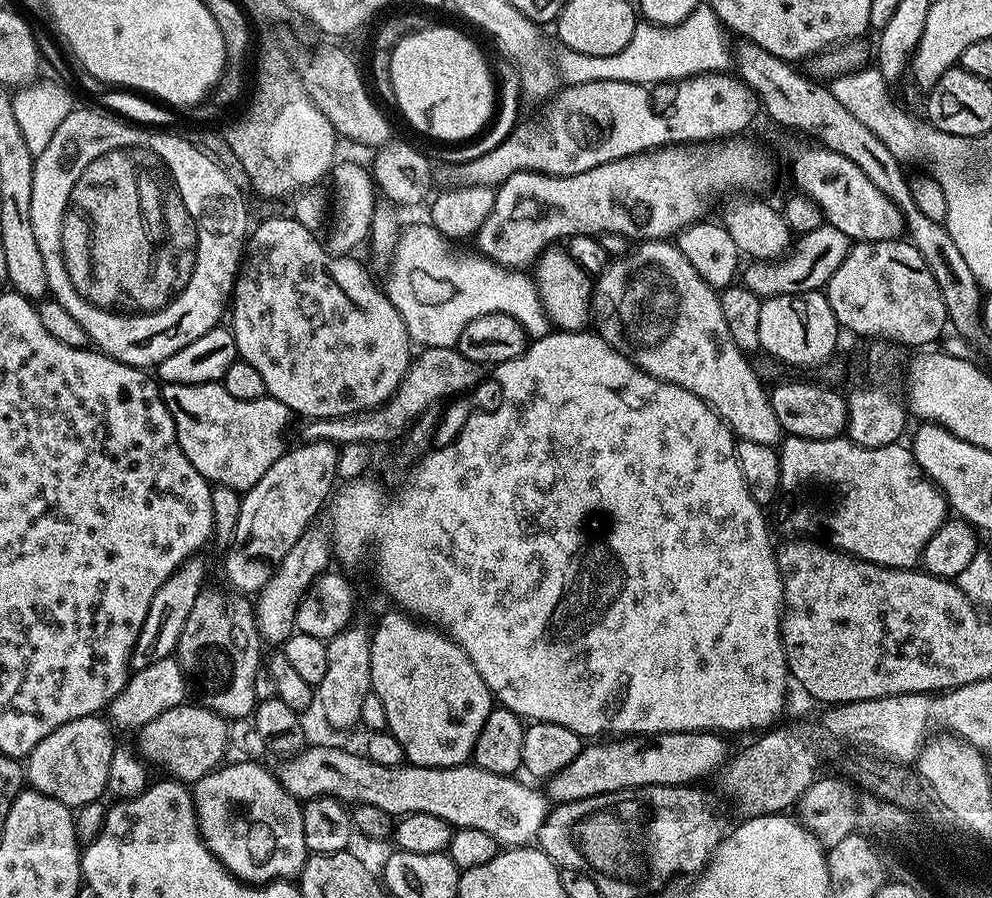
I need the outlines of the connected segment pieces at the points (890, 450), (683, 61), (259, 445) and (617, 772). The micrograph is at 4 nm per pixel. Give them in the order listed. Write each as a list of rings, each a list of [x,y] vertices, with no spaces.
[[[785,435],[782,440],[780,453],[780,491],[800,492],[796,496],[796,501],[792,504],[792,524],[797,528],[797,533],[808,534],[813,528],[816,532],[821,532],[827,543],[833,548],[840,549],[841,552],[849,552],[851,556],[855,556],[858,560],[869,560],[875,564],[880,564],[884,568],[911,568],[915,569],[921,563],[924,555],[924,547],[930,542],[930,538],[936,531],[942,527],[946,517],[950,512],[950,505],[944,499],[944,493],[933,483],[931,477],[927,475],[918,466],[918,462],[914,458],[911,447],[905,446],[903,443],[897,442],[887,444],[881,448],[863,448],[852,443],[851,440],[843,435],[835,436],[833,440],[803,440],[797,436]]]
[[[707,6],[694,9],[676,24],[640,22],[634,30],[634,38],[630,38],[630,42],[626,42],[618,54],[595,56],[561,51],[560,76],[565,85],[609,80],[655,86],[684,80],[688,76],[700,76],[703,72],[723,72],[729,67],[730,52],[724,49],[724,42],[720,38],[721,26],[715,12]]]
[[[217,382],[164,384],[162,395],[174,418],[182,454],[209,485],[249,492],[290,447],[288,423],[294,420],[294,413],[267,394],[261,400],[239,400],[226,394],[223,383]]]
[[[657,732],[592,742],[583,748],[574,762],[570,762],[570,766],[547,777],[546,796],[557,805],[620,792],[624,788],[645,788],[647,784],[686,786],[725,761],[724,740],[725,737],[716,732]]]

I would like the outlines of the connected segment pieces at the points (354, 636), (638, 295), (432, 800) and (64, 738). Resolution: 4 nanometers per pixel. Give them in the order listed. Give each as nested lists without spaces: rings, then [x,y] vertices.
[[[357,626],[349,627],[327,641],[326,674],[318,685],[318,708],[324,720],[340,732],[348,732],[360,724],[362,698],[370,694],[370,636]]]
[[[644,242],[639,245],[630,255],[625,258],[613,259],[606,271],[600,276],[595,277],[594,289],[592,292],[592,313],[598,335],[605,340],[614,350],[618,350],[622,355],[631,360],[637,368],[641,368],[643,372],[649,372],[651,376],[659,380],[666,380],[671,384],[678,384],[698,394],[698,398],[705,400],[713,410],[724,420],[724,423],[732,429],[733,433],[741,440],[749,440],[750,442],[762,442],[762,446],[770,446],[776,448],[781,443],[782,437],[785,435],[784,427],[778,422],[777,416],[774,415],[774,406],[772,405],[772,397],[769,389],[760,385],[760,380],[754,373],[748,369],[745,353],[741,351],[734,338],[730,338],[730,330],[726,330],[726,320],[722,318],[722,308],[720,306],[720,297],[717,289],[710,287],[706,282],[702,282],[702,278],[698,278],[698,272],[690,266],[690,262],[686,262],[686,258],[680,253],[679,247],[672,242]]]
[[[311,744],[292,752],[285,759],[288,761],[281,766],[280,772],[278,771],[280,785],[301,802],[319,796],[331,796],[345,806],[378,806],[378,810],[386,810],[386,814],[393,818],[407,816],[409,812],[425,812],[442,818],[456,828],[486,830],[486,834],[490,834],[504,846],[531,845],[550,811],[549,801],[541,791],[538,793],[526,784],[519,784],[512,776],[490,774],[471,762],[455,764],[452,768],[423,768],[407,762],[398,766],[378,766],[378,762],[368,759],[367,755],[359,751],[347,752],[332,744]]]
[[[99,715],[83,716],[80,720],[66,722],[58,726],[46,738],[42,738],[32,752],[26,757],[26,780],[35,791],[46,794],[58,802],[62,802],[67,808],[79,810],[83,804],[92,804],[101,795],[105,795],[110,774],[110,758],[114,751],[112,745],[113,729]]]

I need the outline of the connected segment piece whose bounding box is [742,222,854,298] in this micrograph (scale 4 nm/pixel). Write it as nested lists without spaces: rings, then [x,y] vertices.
[[[825,222],[818,226],[818,230],[803,233],[795,243],[794,251],[787,258],[745,263],[742,268],[742,283],[755,296],[761,298],[823,289],[834,274],[834,270],[838,270],[838,266],[846,262],[846,254],[851,252],[853,243],[849,236],[842,234],[842,230]]]

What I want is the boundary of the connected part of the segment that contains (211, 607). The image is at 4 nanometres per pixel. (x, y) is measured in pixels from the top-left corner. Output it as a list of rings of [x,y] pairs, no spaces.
[[[205,588],[195,599],[176,644],[176,661],[191,695],[193,692],[201,707],[228,720],[249,717],[258,703],[254,694],[254,674],[262,664],[262,641],[255,607],[247,595],[211,588]]]

